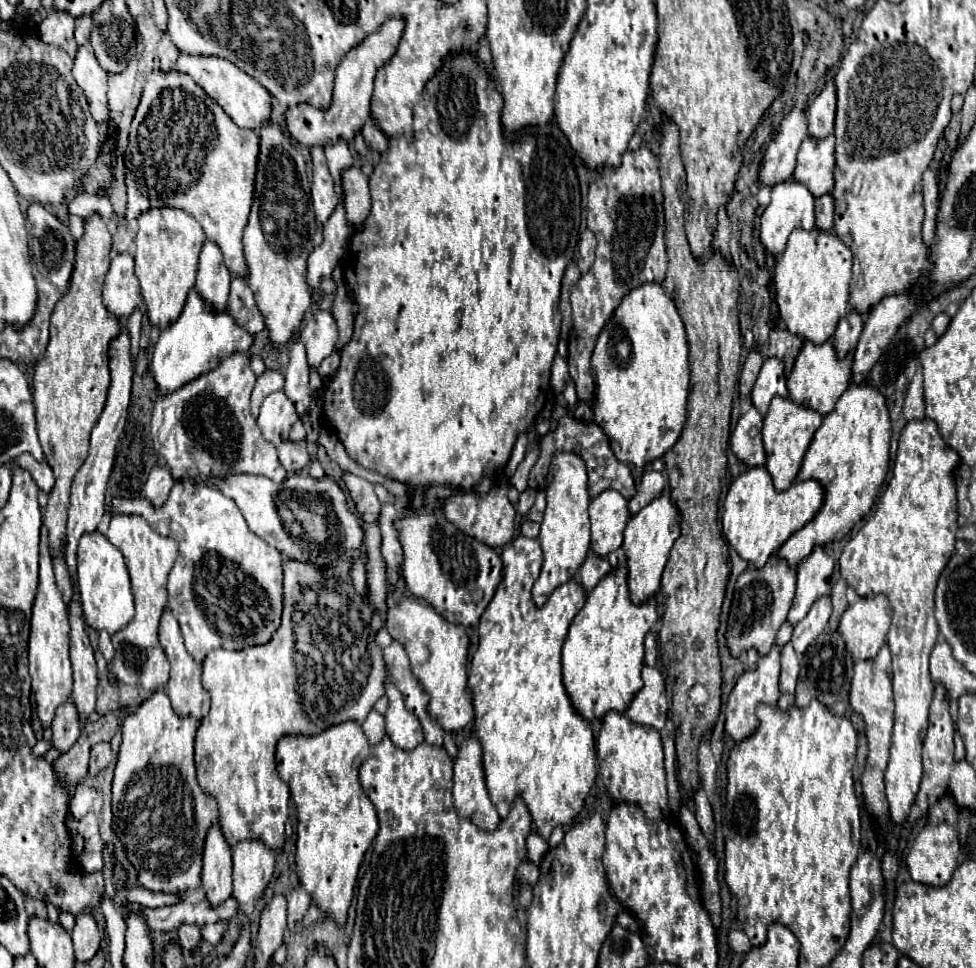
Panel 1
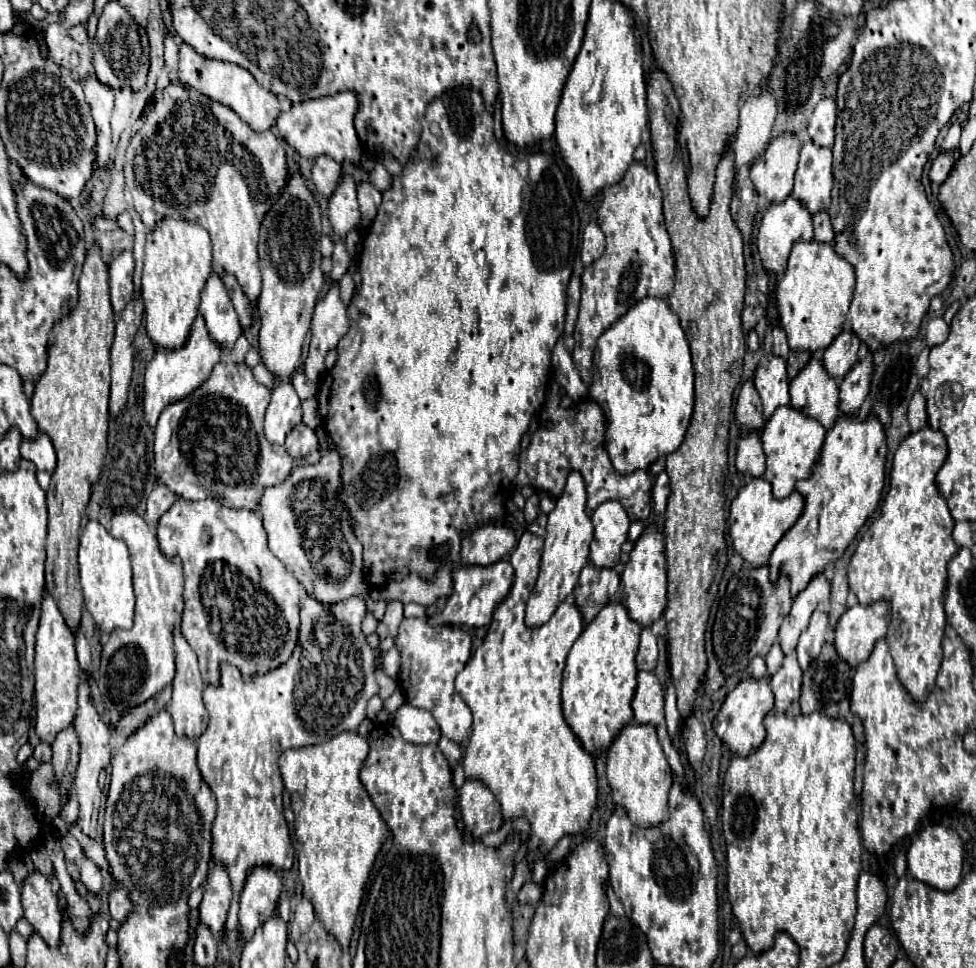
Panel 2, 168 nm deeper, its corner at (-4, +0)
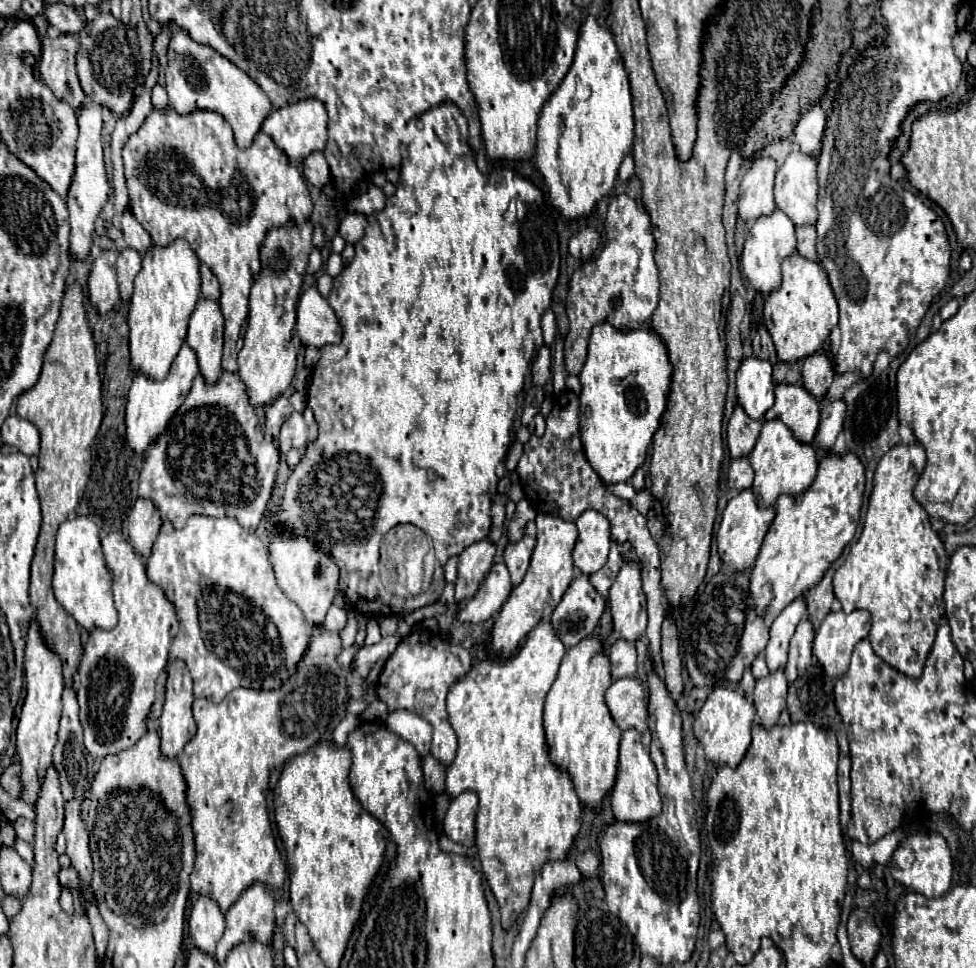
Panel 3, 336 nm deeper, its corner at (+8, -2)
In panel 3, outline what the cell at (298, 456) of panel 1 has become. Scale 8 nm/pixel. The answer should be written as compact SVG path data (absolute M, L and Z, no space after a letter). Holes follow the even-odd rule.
M295 411L285 421L285 425L281 427L279 443L281 443L281 453L287 453L291 447L303 449L307 445L307 425L303 421L303 413Z

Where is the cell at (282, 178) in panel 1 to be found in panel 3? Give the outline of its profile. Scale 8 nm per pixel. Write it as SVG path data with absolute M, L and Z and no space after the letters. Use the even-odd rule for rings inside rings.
M287 223L285 227L271 229L261 247L261 273L251 289L249 319L243 349L239 351L239 379L245 385L247 397L253 407L263 407L283 395L295 375L295 349L291 345L291 333L295 329L295 309L307 267L307 257L313 249L311 243L313 225Z

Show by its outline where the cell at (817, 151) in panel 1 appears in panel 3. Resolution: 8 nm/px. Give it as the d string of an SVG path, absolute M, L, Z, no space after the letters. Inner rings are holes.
M793 149L775 177L775 205L795 227L817 223L817 161Z

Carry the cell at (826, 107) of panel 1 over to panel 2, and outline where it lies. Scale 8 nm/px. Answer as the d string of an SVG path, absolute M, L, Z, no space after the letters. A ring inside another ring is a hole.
M831 97L821 99L807 125L807 131L809 131L809 137L813 139L813 143L817 143L821 147L833 147L835 119L837 119L835 99L831 99Z

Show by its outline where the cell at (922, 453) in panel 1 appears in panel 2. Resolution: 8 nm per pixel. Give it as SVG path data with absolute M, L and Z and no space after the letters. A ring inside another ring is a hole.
M925 427L901 441L893 459L891 483L881 515L857 543L847 567L849 589L861 605L879 599L891 603L893 619L887 631L887 643L897 677L915 703L925 703L935 687L941 665L941 639L947 625L943 611L947 563L959 551L951 537L955 521L935 485L935 475L945 459L947 441L941 431Z

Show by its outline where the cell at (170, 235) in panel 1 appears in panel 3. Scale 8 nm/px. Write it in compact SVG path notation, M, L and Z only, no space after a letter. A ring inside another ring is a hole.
M175 239L167 247L151 245L143 257L143 269L135 279L135 291L129 305L129 357L135 373L145 373L153 381L163 381L169 365L179 353L185 337L189 317L199 301L201 277L199 259L185 239Z

